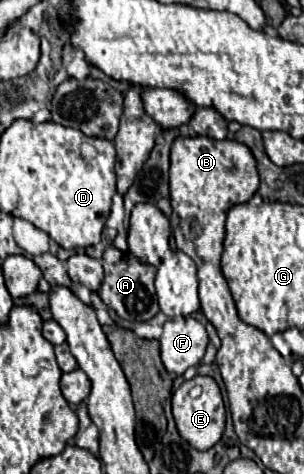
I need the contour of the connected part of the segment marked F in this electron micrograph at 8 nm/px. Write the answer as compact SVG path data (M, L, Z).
M187 316L165 322L159 342L160 357L167 372L181 376L187 368L201 364L209 338L203 324Z

